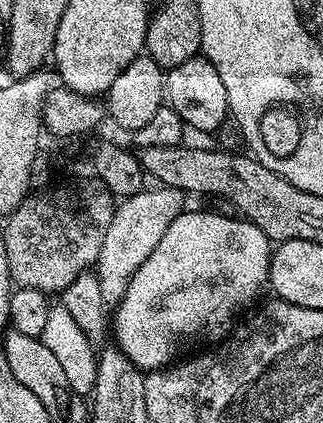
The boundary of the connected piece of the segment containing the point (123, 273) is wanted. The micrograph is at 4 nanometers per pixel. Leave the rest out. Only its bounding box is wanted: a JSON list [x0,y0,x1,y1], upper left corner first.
[95,186,187,306]

